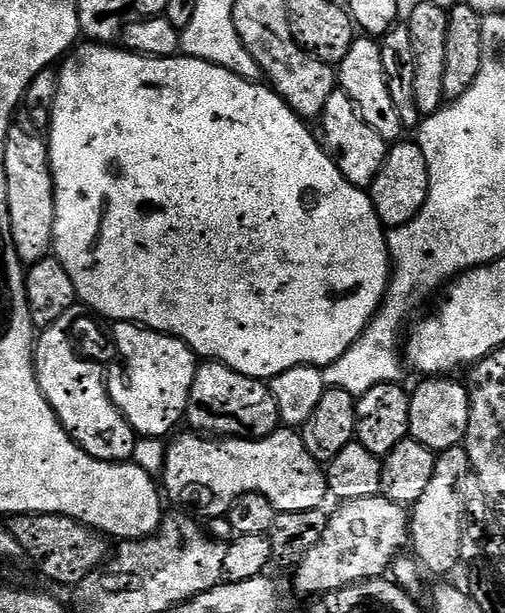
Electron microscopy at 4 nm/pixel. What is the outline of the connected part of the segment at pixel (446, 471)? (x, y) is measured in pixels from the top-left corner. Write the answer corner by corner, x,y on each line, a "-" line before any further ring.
464,445
440,451
435,460
435,473
431,475
423,496
419,496
412,506
409,516
411,554
417,559
422,571
449,574
460,564
467,521
465,485
468,482
471,482
471,460

